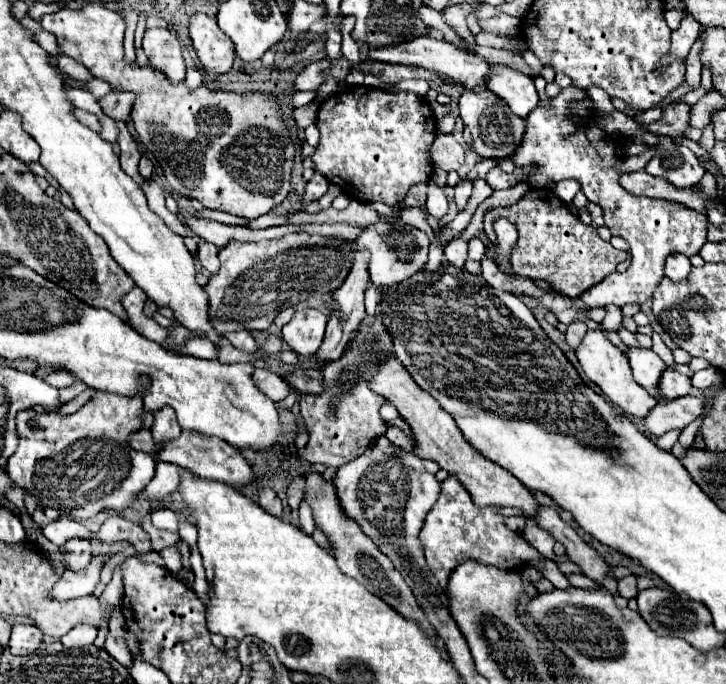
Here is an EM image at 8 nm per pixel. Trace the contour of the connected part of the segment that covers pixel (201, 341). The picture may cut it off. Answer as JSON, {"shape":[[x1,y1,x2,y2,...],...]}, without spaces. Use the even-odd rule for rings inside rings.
{"shape":[[192,338,180,346,180,354,188,354,188,356,196,356,196,358,216,358,218,352,220,352,220,348,216,348,206,338]]}

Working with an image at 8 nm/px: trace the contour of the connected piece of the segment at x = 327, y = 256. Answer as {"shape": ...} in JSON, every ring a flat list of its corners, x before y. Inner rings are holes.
{"shape":[[294,232,286,234,276,240,262,240,262,242,238,242,232,240,220,250,220,272,210,278,204,286,210,298,210,322,212,326,224,336,232,330,266,330,274,318,286,306,296,306,298,302,306,300,306,296,316,292,334,292,346,280,352,262,354,262,356,244,340,238,326,238,318,234]]}

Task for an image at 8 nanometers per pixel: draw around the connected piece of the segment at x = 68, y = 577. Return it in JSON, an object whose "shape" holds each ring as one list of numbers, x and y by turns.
{"shape":[[94,556,84,572,64,572,60,582,54,584,52,596,56,600,72,600,92,594,96,584,100,582,100,572,106,562,108,556]]}

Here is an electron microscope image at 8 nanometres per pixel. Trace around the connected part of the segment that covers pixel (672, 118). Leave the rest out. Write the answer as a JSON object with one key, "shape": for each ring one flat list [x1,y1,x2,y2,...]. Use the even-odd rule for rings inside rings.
{"shape":[[684,102,670,104,664,108,664,116,658,120,658,124,652,124,652,128,644,128,644,124,636,122,640,130,652,132,652,134,666,134,670,138,682,136,682,132,688,128,688,112,690,106]]}

